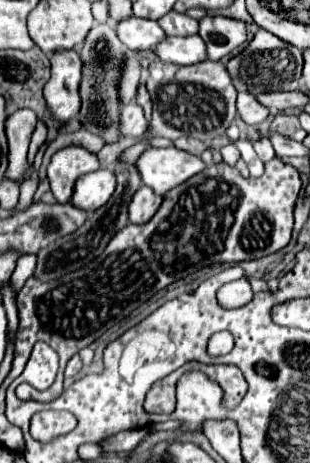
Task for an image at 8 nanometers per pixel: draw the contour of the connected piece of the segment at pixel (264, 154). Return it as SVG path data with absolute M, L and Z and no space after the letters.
M260 138L258 142L254 142L254 148L256 148L256 152L258 152L258 156L260 156L262 162L268 162L268 160L272 160L276 156L268 138Z

